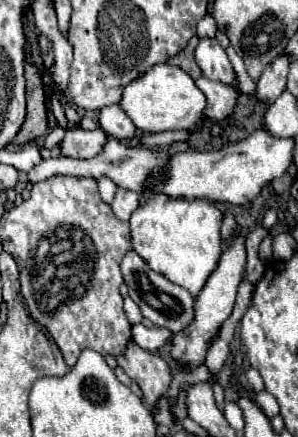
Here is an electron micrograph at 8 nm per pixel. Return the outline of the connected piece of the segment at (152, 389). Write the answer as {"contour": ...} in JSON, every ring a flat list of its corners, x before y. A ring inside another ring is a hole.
{"contour":[[132,340,128,342,124,356,118,358,118,366,130,376,132,382,140,386,142,400,150,408,168,392,168,386,172,382,168,364,158,354,142,350]]}

